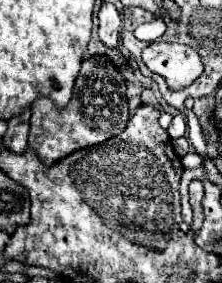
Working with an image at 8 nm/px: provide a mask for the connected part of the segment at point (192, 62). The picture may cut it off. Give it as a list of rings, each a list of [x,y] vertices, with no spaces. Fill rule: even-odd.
[[[178,42],[148,44],[142,50],[142,62],[152,74],[164,76],[170,90],[182,90],[182,86],[190,86],[204,70],[194,48]]]

